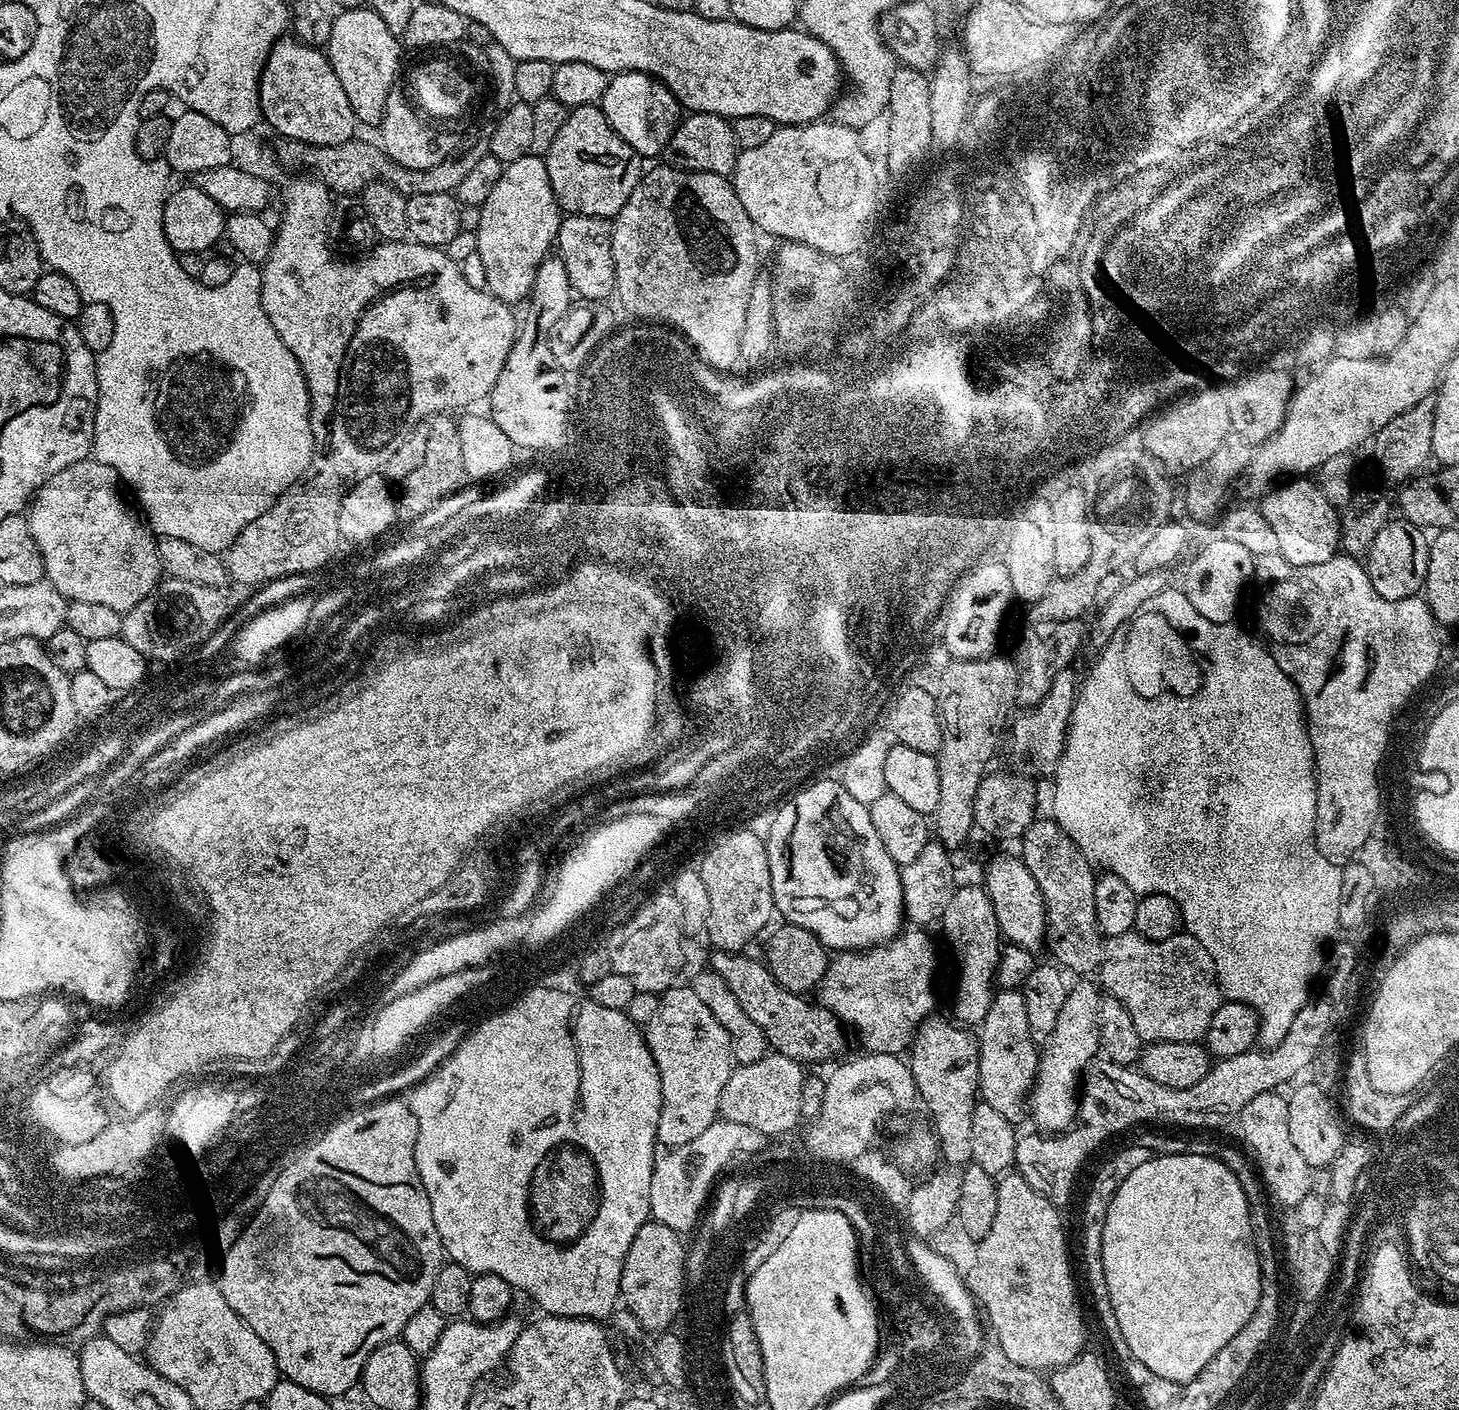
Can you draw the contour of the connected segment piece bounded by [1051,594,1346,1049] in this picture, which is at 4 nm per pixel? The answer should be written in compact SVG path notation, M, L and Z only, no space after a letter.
M1183 594L1177 595L1176 608L1168 604L1164 612L1148 611L1152 610L1137 612L1116 631L1107 647L1095 657L1092 673L1085 678L1084 684L1082 680L1079 685L1072 718L1068 722L1064 755L1054 768L1056 785L1052 788L1051 815L1093 866L1130 886L1137 897L1157 892L1178 902L1187 935L1202 942L1202 946L1206 946L1206 954L1214 958L1221 993L1228 1000L1250 1006L1260 1015L1259 1043L1265 1049L1273 1048L1286 1038L1290 1022L1305 1011L1310 989L1321 975L1326 945L1340 928L1340 900L1344 898L1343 882L1346 877L1337 865L1322 858L1316 848L1316 763L1312 760L1300 693L1291 679L1273 664L1271 655L1255 639L1252 641L1236 622L1215 624L1202 618Z

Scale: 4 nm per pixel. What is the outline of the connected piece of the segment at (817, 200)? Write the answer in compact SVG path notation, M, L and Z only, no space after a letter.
M821 118L811 124L785 124L777 127L776 132L770 134L770 139L765 144L743 149L737 155L736 168L732 171L730 179L733 190L738 194L738 202L742 202L742 210L745 211L747 219L755 224L761 233L769 232L772 236L781 236L781 241L817 248L822 255L846 255L853 250L861 249L864 236L872 233L872 208L876 208L876 185L880 180L863 142L860 141L861 133L839 122L831 122L828 118Z

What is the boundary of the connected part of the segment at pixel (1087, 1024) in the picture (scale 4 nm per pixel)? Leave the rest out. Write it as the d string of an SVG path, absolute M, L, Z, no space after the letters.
M1092 978L1077 980L1080 981L1069 987L1066 1002L1062 1002L1062 1010L1058 1010L1056 1029L1048 1037L1039 1053L1036 1079L1032 1082L1030 1116L1032 1112L1032 1120L1037 1124L1035 1127L1048 1134L1063 1132L1073 1125L1077 1114L1078 1089L1081 1087L1082 1077L1100 1052L1099 1006L1102 988Z

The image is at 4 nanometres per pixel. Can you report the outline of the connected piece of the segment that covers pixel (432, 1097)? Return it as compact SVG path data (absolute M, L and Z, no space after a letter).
M561 987L561 988L552 988L552 989L546 989L546 988L543 988L543 989L542 989L542 990L537 990L537 992L532 992L532 996L528 996L528 1000L520 1000L520 1004L516 1004L516 1008L512 1008L512 1012L508 1012L508 1016L500 1016L500 1020L491 1020L491 1022L482 1022L482 1023L481 1023L481 1024L480 1024L480 1025L479 1025L479 1026L478 1026L478 1030L474 1030L474 1031L473 1031L473 1032L469 1032L469 1033L468 1033L468 1035L467 1035L467 1036L466 1036L466 1037L464 1037L464 1039L463 1039L463 1040L462 1040L462 1041L461 1041L461 1043L460 1043L460 1044L459 1044L459 1045L458 1045L458 1046L457 1046L457 1048L456 1048L456 1051L455 1051L455 1052L453 1052L453 1054L452 1054L452 1055L451 1055L451 1056L449 1056L449 1057L448 1057L448 1059L447 1059L447 1060L445 1060L445 1061L444 1061L444 1062L443 1062L443 1063L442 1063L442 1064L440 1064L440 1066L439 1066L439 1067L438 1067L438 1068L436 1068L436 1070L435 1070L435 1071L434 1071L434 1072L432 1072L432 1074L431 1074L431 1075L430 1075L430 1076L428 1076L428 1078L427 1078L427 1079L426 1079L426 1080L424 1080L424 1081L423 1081L423 1082L421 1082L421 1083L418 1083L418 1084L416 1084L416 1086L415 1086L415 1087L413 1087L413 1088L412 1088L412 1089L411 1089L411 1091L409 1091L409 1092L408 1092L408 1093L407 1093L407 1096L406 1096L406 1101L407 1101L407 1105L408 1105L408 1107L409 1107L409 1108L411 1108L411 1109L412 1109L412 1113L413 1113L413 1114L414 1114L414 1118L415 1118L415 1119L416 1119L416 1121L417 1121L417 1122L418 1122L418 1138L417 1138L417 1139L416 1139L416 1149L415 1149L415 1150L414 1150L414 1158L415 1158L415 1159L416 1159L416 1165L417 1165L417 1166L418 1166L418 1174L419 1174L419 1175L420 1175L420 1181L421 1181L421 1182L422 1182L422 1186L426 1186L426 1198L430 1198L430 1211L432 1211L432 1213L433 1213L433 1214L434 1214L434 1226L438 1226L438 1238L442 1238L442 1246L443 1246L443 1247L444 1247L444 1255L445 1255L445 1257L447 1257L447 1259L448 1259L448 1260L449 1260L449 1261L451 1261L451 1263L454 1263L454 1264L461 1264L461 1266L462 1266L462 1267L464 1267L464 1268L466 1268L466 1269L468 1269L468 1271L469 1271L469 1272L471 1272L471 1273L473 1273L473 1274L479 1274L479 1273L481 1273L481 1272L485 1272L485 1273L486 1273L486 1274L498 1274L498 1278L502 1278L502 1279L503 1279L503 1280L504 1280L504 1281L505 1281L505 1282L507 1282L507 1284L510 1284L510 1285L512 1285L512 1287L513 1287L513 1289L516 1289L516 1290L519 1290L519 1291L520 1291L520 1288L521 1288L521 1290L522 1290L522 1291L524 1291L524 1292L525 1292L525 1294L526 1294L526 1295L528 1295L528 1296L529 1296L529 1298L530 1298L530 1299L532 1299L532 1300L533 1300L533 1302L534 1302L534 1303L536 1303L536 1304L537 1304L537 1306L538 1306L538 1307L540 1307L540 1310L543 1310L543 1311L544 1311L544 1312L545 1312L545 1313L547 1313L547 1315L550 1315L550 1316L577 1316L577 1317L578 1317L578 1318L582 1318L582 1319L583 1319L583 1320L595 1320L595 1321L597 1321L597 1322L600 1322L600 1321L603 1321L603 1320L604 1320L604 1319L605 1319L605 1318L604 1318L604 1317L603 1317L603 1316L608 1316L608 1315L610 1315L610 1314L611 1314L611 1312L612 1312L612 1311L614 1311L614 1310L615 1310L615 1308L616 1308L616 1304L617 1304L617 1308L618 1308L618 1301L619 1301L619 1300L620 1300L620 1279L621 1279L621 1278L622 1278L622 1266L623 1266L623 1265L624 1265L624 1263L625 1263L625 1262L626 1262L626 1250L630 1250L630 1242L634 1242L634 1234L638 1234L638 1230L639 1230L639 1229L640 1229L640 1228L641 1228L641 1227L642 1227L642 1226L643 1226L643 1225L644 1225L644 1224L647 1224L647 1223L648 1223L648 1221L649 1221L649 1219L650 1219L650 1217L651 1217L651 1215L652 1215L652 1211L651 1211L651 1210L650 1210L650 1178L651 1178L651 1177L652 1177L652 1171L653 1171L653 1170L654 1170L654 1166L655 1166L655 1165L656 1165L656 1162L657 1162L657 1159L658 1159L658 1151L657 1151L657 1152L656 1152L656 1148L657 1148L657 1149L658 1149L658 1141L657 1141L657 1138L656 1138L656 1131L657 1131L657 1130L658 1130L658 1118L659 1118L659 1117L660 1117L660 1111L661 1111L661 1110L662 1110L662 1082L661 1082L661 1081L660 1081L660 1079L659 1079L659 1078L658 1078L658 1066L657 1066L657 1065L656 1065L656 1063L655 1063L655 1062L654 1062L654 1058L653 1058L653 1057L652 1057L652 1055L651 1055L651 1054L650 1054L650 1050L649 1050L649 1049L648 1049L648 1044L647 1044L647 1042L646 1042L646 1041L644 1041L644 1034L643 1034L643 1031L642 1031L642 1028L641 1028L641 1025L638 1025L638 1024L635 1024L635 1022L634 1022L634 1021L632 1021L632 1020L631 1020L631 1018L630 1018L630 1017L629 1017L629 1016L628 1016L628 1013L627 1013L627 1011L622 1011L622 1012L619 1012L619 1011L618 1011L618 1010L610 1010L610 1006L598 1006L598 1002L594 1002L594 1001L593 1001L593 1000L592 1000L592 999L591 999L591 998L589 998L589 997L588 997L588 996L587 996L587 995L584 995L584 996L575 996L575 994L574 994L574 993L572 993L572 992L570 992L570 991L571 991L571 990L565 990L565 989L564 989L564 988L563 988L563 987Z

